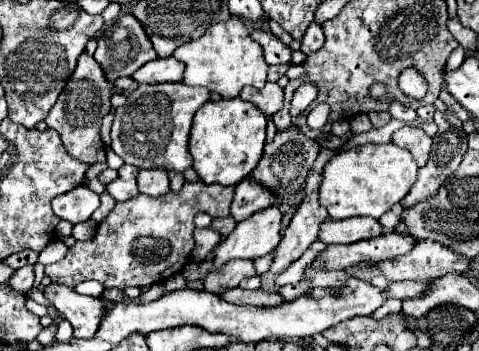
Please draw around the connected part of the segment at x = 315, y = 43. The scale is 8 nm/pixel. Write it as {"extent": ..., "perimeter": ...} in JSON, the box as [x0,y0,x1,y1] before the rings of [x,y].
{"extent":[302,23,324,55],"perimeter":[[[310,23],[308,31],[304,33],[304,39],[302,39],[302,53],[310,55],[314,51],[318,51],[320,47],[324,45],[324,33],[322,33],[322,27],[318,23]]]}

